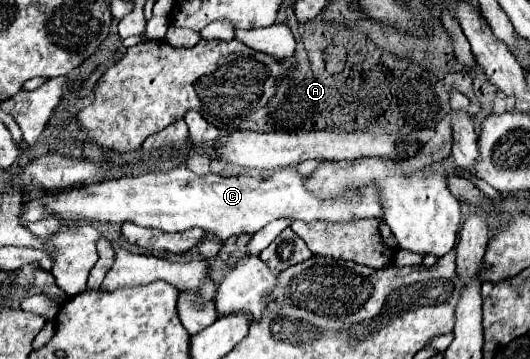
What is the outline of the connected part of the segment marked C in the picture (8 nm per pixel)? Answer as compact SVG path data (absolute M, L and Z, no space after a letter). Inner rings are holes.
M283 166L273 170L259 170L259 174L239 176L197 176L189 168L173 168L165 174L125 176L117 180L99 180L77 190L61 192L55 196L43 196L27 204L23 218L41 220L51 214L65 220L105 220L105 222L135 222L163 232L183 232L189 228L203 228L207 234L221 238L223 242L233 234L255 234L269 222L279 218L301 222L353 222L365 218L383 220L381 194L375 184L361 190L345 190L335 200L319 200L305 186L307 176L301 176L297 166Z

